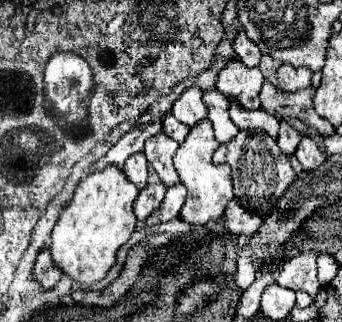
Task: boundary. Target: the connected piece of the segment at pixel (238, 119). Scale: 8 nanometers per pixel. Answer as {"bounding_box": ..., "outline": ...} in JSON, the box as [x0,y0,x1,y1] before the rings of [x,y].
{"bounding_box":[227,96,279,138],"outline":[[[227,96],[227,102],[229,102],[229,116],[233,120],[233,124],[239,128],[239,130],[247,130],[247,128],[255,128],[255,130],[263,130],[267,132],[269,136],[277,138],[277,132],[279,132],[279,120],[265,112],[265,110],[245,110],[243,106],[239,106],[239,102],[231,96]]]}

